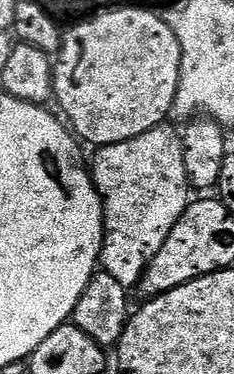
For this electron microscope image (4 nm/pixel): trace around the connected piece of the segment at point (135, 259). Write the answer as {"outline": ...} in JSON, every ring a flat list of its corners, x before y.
{"outline":[[157,124,136,138,101,145,90,164,91,176,105,206,106,236,100,264,127,290,137,287,144,270,183,216,192,194,184,163,184,138,172,124]]}

